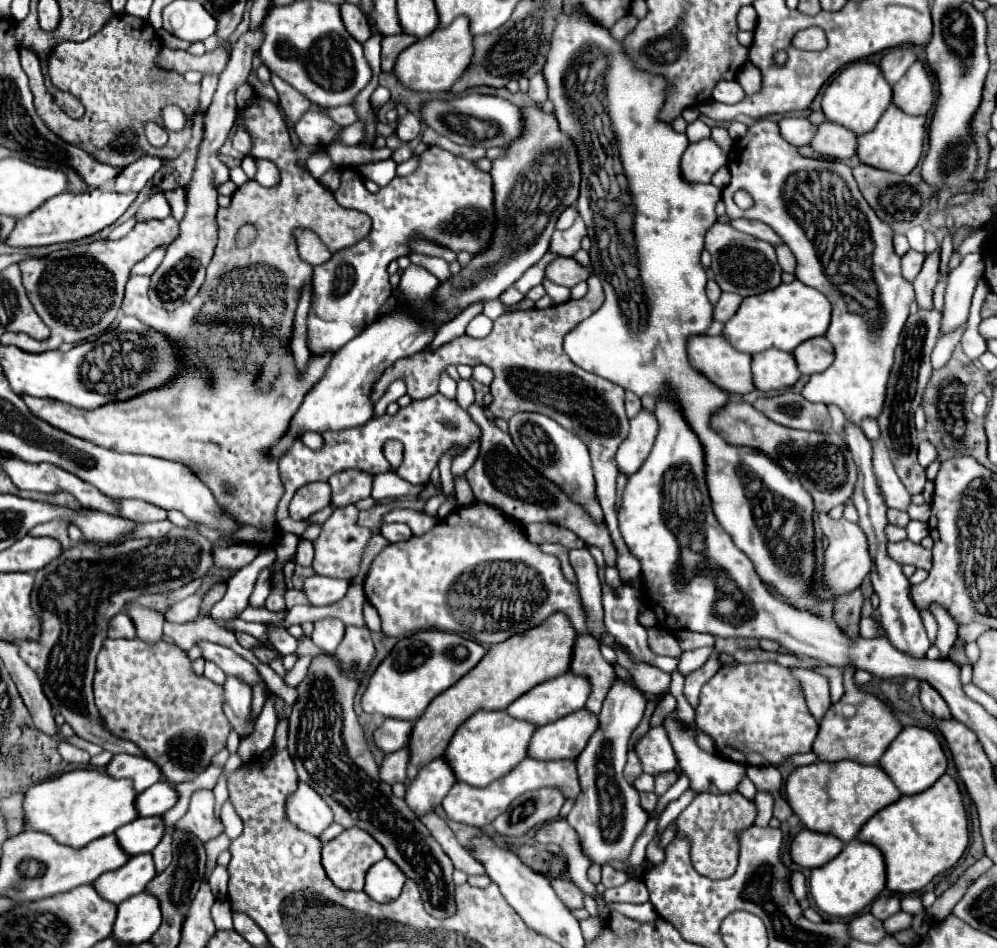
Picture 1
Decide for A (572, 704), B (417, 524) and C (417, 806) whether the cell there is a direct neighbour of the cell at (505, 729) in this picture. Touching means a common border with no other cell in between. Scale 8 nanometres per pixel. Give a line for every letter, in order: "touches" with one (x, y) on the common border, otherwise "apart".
A: touches (520, 719)
B: apart
C: touches (449, 767)

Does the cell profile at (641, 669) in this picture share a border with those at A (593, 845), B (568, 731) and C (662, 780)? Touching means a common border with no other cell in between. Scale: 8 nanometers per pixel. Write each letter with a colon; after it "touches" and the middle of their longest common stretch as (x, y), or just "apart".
A: touches (638, 686)
B: apart
C: apart

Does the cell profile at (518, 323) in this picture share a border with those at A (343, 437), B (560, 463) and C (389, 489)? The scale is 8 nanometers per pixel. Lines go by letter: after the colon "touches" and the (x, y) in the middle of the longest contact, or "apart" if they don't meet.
A: touches (425, 397)
B: touches (569, 431)
C: apart

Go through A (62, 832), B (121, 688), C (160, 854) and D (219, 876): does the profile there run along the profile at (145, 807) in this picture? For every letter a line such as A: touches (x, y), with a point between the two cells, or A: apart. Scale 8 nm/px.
A: touches (133, 805)
B: touches (168, 782)
C: apart
D: apart

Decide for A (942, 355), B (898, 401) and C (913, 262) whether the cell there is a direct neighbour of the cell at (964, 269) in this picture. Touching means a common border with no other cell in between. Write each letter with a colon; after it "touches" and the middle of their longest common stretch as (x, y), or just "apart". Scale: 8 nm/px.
A: touches (954, 329)
B: touches (940, 324)
C: apart

